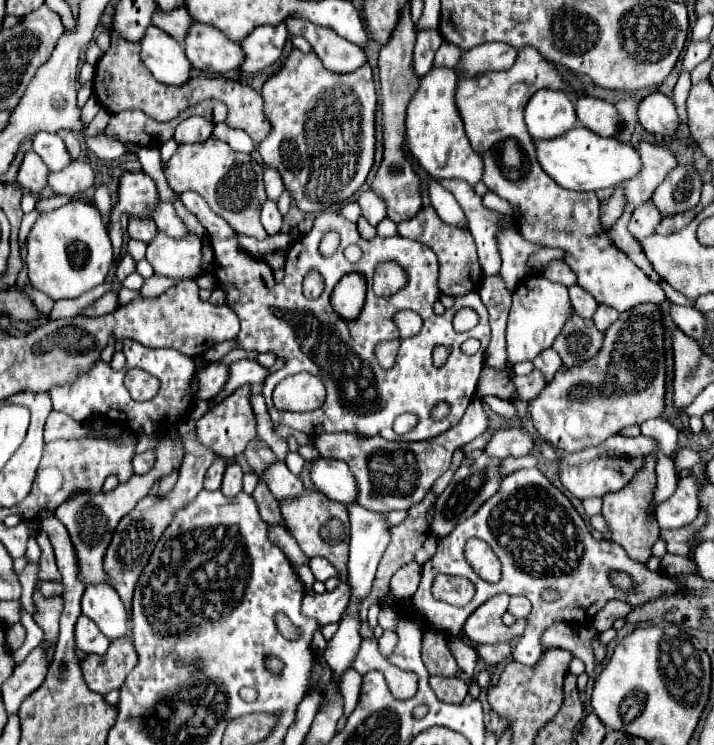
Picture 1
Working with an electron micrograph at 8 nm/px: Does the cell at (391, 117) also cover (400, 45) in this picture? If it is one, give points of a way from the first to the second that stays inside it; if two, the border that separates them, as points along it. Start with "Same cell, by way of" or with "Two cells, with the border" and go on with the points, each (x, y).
Same cell, by way of (399, 81)

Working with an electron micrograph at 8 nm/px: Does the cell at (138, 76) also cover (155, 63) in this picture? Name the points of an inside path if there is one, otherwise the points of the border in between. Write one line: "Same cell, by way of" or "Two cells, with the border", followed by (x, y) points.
Two cells, with the border (139, 42), (141, 62), (152, 73), (156, 81), (166, 83), (166, 85), (180, 86), (191, 78)

